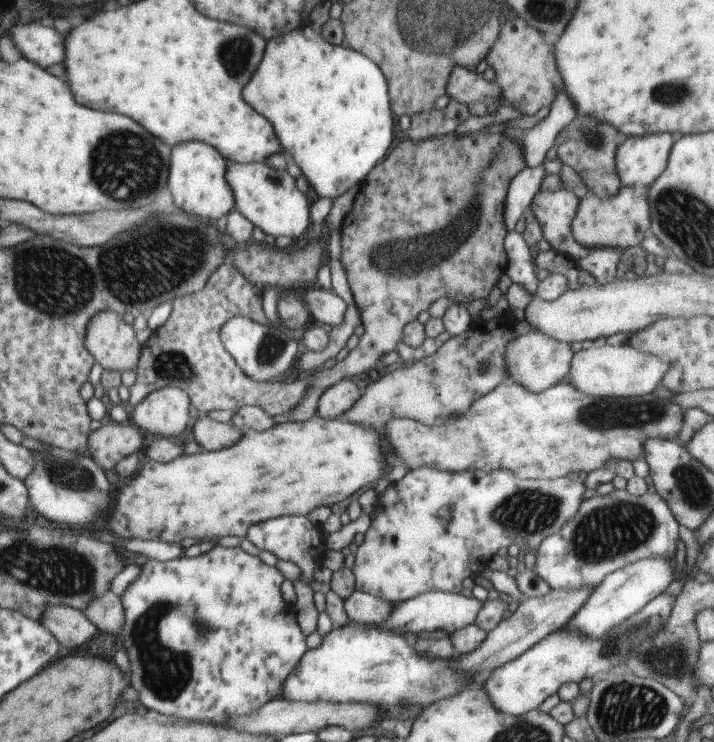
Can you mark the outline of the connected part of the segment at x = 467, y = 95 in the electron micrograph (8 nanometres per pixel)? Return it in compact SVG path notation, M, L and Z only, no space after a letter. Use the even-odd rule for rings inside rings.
M454 68L446 86L451 101L468 104L484 103L489 109L497 106L502 90L496 81L488 82L482 74L466 68Z

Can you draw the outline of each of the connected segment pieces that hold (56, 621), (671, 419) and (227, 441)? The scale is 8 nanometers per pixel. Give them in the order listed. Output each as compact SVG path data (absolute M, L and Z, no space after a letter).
M60 606L60 608L44 608L40 624L68 650L80 648L82 644L94 640L101 630L96 628L81 610Z
M507 380L498 384L488 394L480 396L472 402L472 406L460 414L458 418L440 425L427 425L414 420L392 420L386 428L386 436L390 440L394 456L402 460L407 470L416 470L421 466L432 466L444 472L494 472L512 468L512 474L522 474L524 478L558 478L578 472L592 472L602 466L607 466L616 460L642 459L644 455L644 440L650 438L663 438L676 440L684 422L684 411L676 400L614 400L593 397L589 394L578 392L572 384L561 381L560 383L543 390L530 392L524 386Z
M207 415L201 416L192 428L194 441L206 452L230 448L241 440L243 432L230 423L212 420Z

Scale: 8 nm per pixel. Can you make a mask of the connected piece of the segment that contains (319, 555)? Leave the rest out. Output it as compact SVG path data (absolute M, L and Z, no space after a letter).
M281 516L250 526L245 537L258 550L269 551L280 561L294 562L302 570L300 580L310 585L315 581L314 570L322 565L327 549L320 529L307 516Z

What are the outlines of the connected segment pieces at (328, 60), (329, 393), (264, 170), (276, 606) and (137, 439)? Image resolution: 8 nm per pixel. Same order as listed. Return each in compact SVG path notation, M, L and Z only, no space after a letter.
M295 28L270 40L264 58L244 88L244 100L256 108L272 124L274 134L292 155L294 162L313 186L318 196L338 198L360 180L365 180L374 168L388 156L394 142L394 117L388 96L388 84L382 70L360 52L330 44L321 33L311 28Z
M352 379L341 380L320 396L315 414L326 420L337 419L350 410L360 396L360 390Z
M227 162L226 180L234 192L234 210L258 226L265 234L278 238L298 238L311 224L310 202L296 186L296 180L287 170L274 170L264 163Z
M218 544L196 557L181 556L163 562L157 559L146 559L142 561L141 565L142 571L139 577L120 595L120 602L124 606L122 608L124 610L124 626L122 626L121 632L124 636L124 648L129 658L130 682L134 690L138 692L138 700L145 708L156 710L164 716L175 716L190 721L211 720L218 723L230 720L232 716L248 715L279 696L284 680L296 668L296 664L300 662L308 648L304 633L296 622L292 605L286 604L282 598L282 588L286 581L278 568L264 564L258 555L246 554L241 546L222 548Z
M122 417L112 420L105 426L92 431L88 436L90 458L103 469L110 470L132 453L141 454L144 446L144 434L134 423Z

